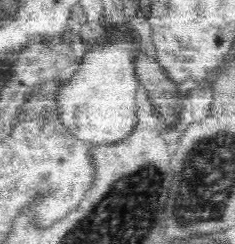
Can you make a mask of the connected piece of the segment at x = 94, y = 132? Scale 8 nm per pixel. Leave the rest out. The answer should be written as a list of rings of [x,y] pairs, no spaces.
[[[131,32],[115,43],[89,47],[80,71],[65,82],[61,90],[60,119],[72,135],[94,145],[116,145],[126,141],[136,129],[136,93],[140,83],[133,74],[131,57],[138,50]]]

